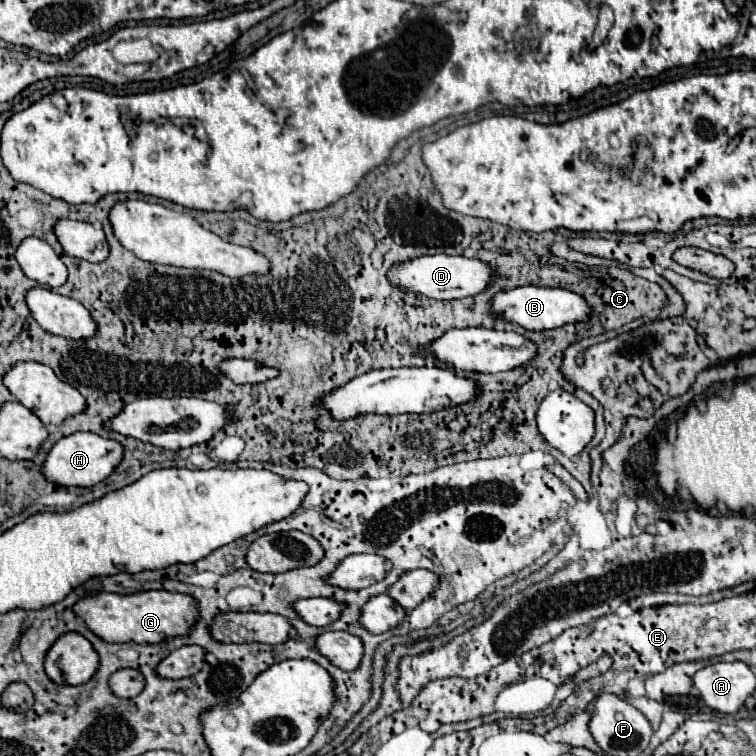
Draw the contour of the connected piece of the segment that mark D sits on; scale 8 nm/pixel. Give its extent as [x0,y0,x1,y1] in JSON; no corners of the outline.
[388,255,496,299]

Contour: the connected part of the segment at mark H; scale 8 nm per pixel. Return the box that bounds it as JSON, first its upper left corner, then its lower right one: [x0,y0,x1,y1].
[42,433,124,487]

